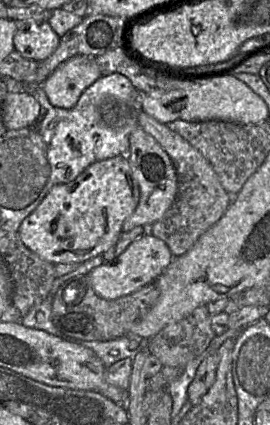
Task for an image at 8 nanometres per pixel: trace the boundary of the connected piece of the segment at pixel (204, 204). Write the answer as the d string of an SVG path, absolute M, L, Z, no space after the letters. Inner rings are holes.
M138 111L138 126L151 135L171 158L177 176L177 194L164 216L147 228L152 236L162 240L173 257L186 253L227 211L233 196L222 187L217 174L205 157L167 124L160 123L143 111Z

